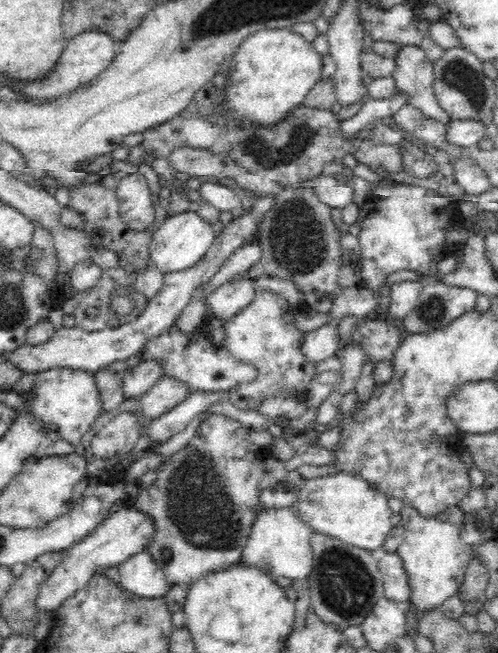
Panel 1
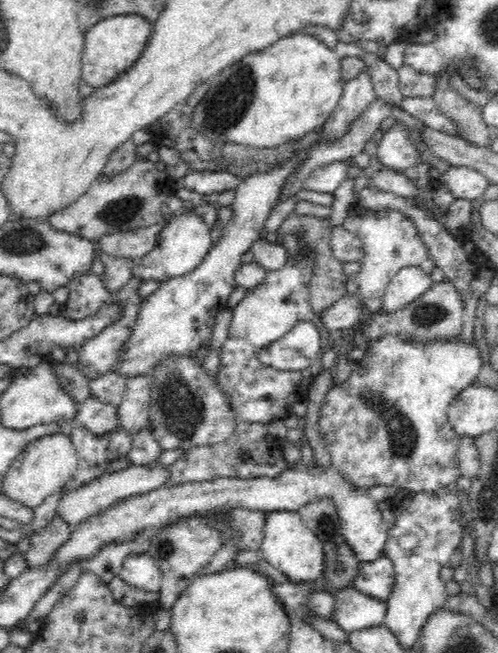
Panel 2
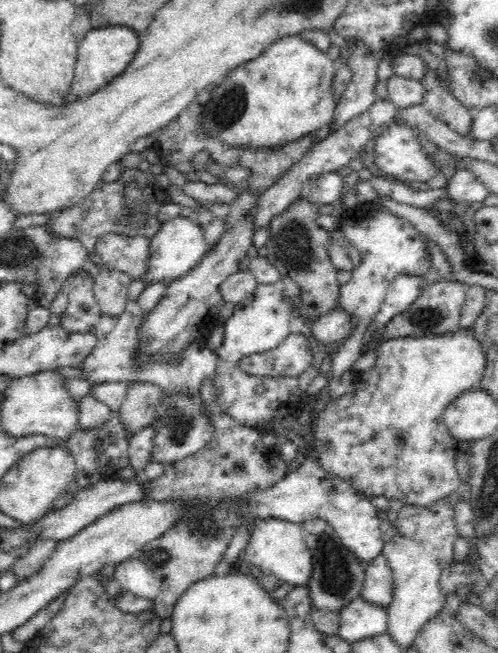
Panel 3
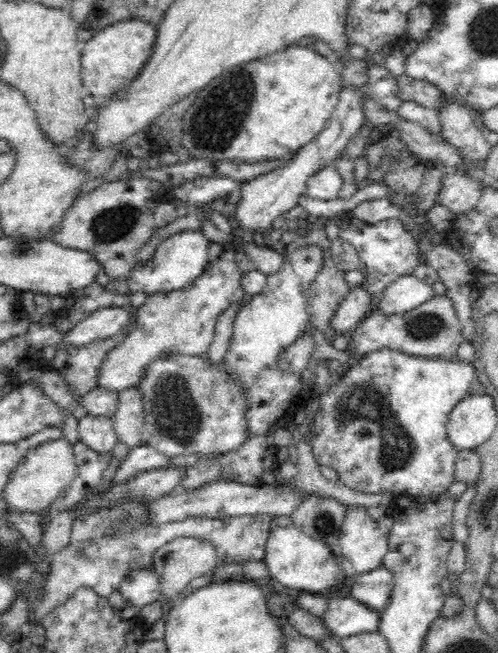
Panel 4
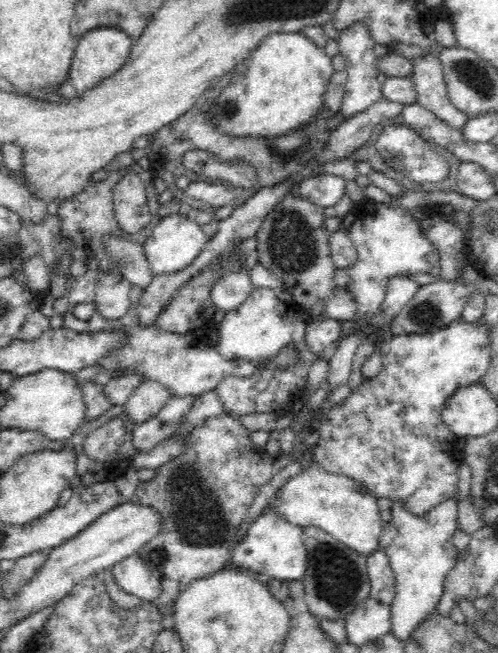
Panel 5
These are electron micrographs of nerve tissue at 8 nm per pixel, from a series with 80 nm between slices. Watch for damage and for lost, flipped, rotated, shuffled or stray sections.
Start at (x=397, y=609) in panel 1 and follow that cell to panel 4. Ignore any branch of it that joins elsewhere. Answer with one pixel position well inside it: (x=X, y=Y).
(x=347, y=617)

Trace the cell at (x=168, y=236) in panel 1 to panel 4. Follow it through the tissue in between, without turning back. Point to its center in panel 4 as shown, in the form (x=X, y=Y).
(x=180, y=259)

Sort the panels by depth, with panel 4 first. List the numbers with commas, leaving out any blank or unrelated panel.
4, 2, 3, 5, 1

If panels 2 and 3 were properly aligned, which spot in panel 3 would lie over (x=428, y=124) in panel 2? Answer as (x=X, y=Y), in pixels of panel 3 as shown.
(x=424, y=132)

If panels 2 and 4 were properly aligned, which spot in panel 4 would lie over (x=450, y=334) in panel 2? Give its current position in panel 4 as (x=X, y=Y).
(x=447, y=342)

